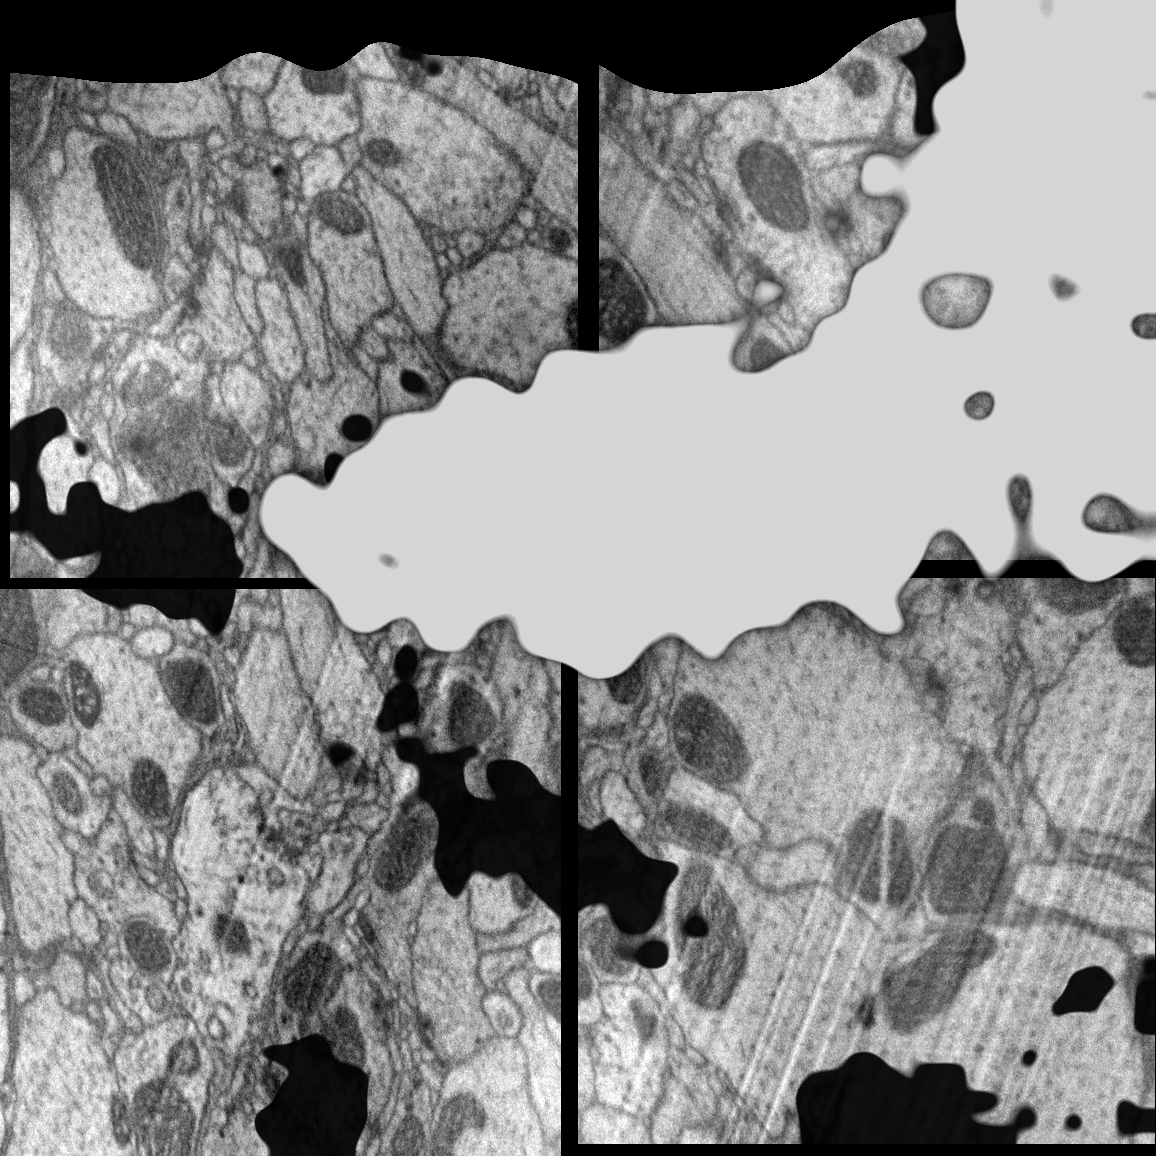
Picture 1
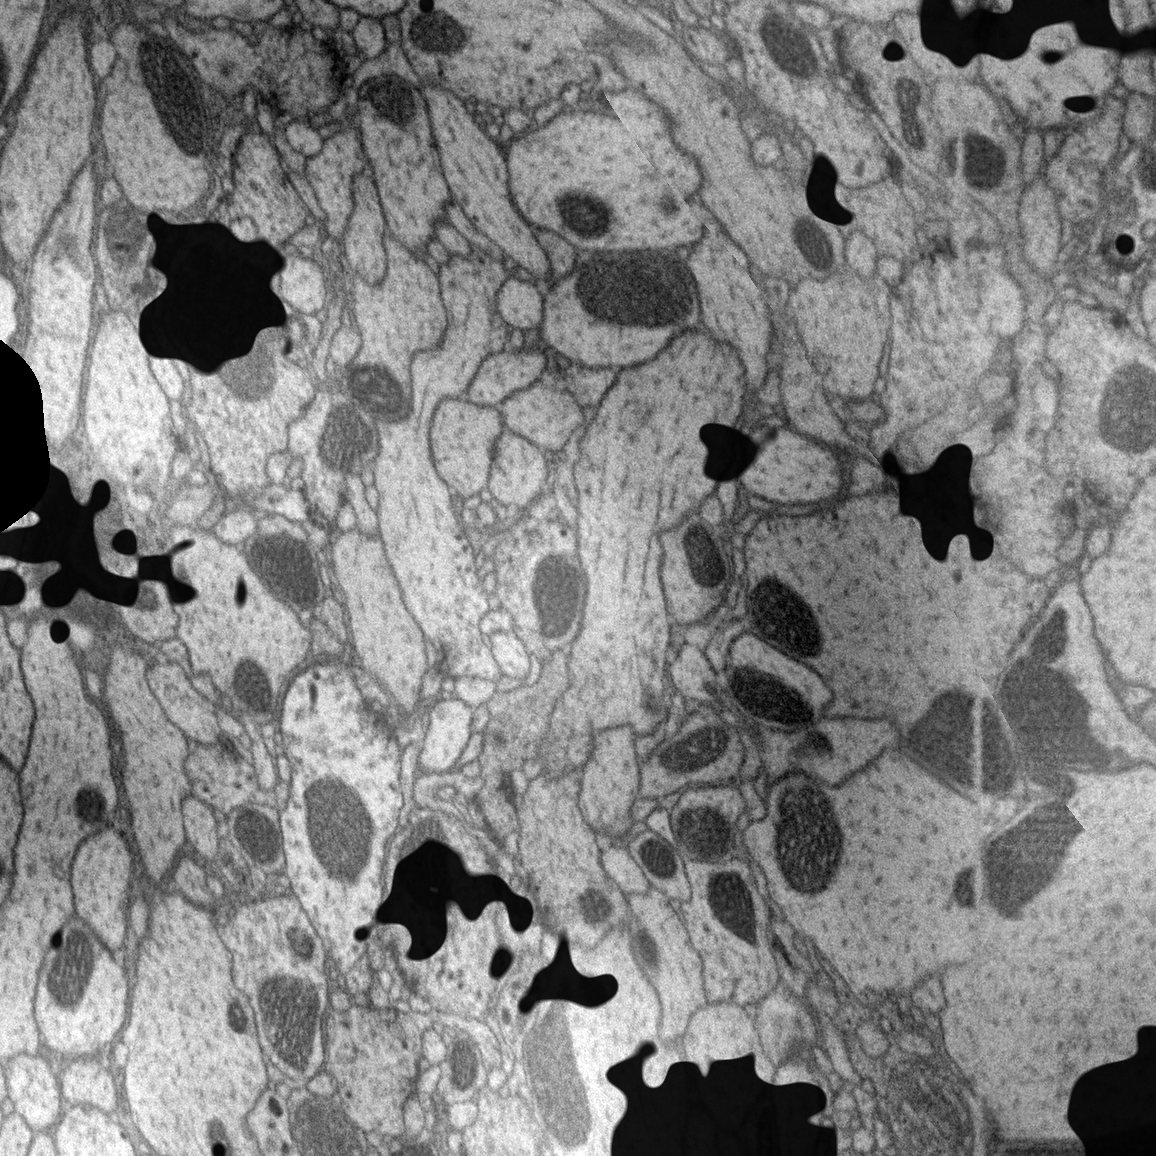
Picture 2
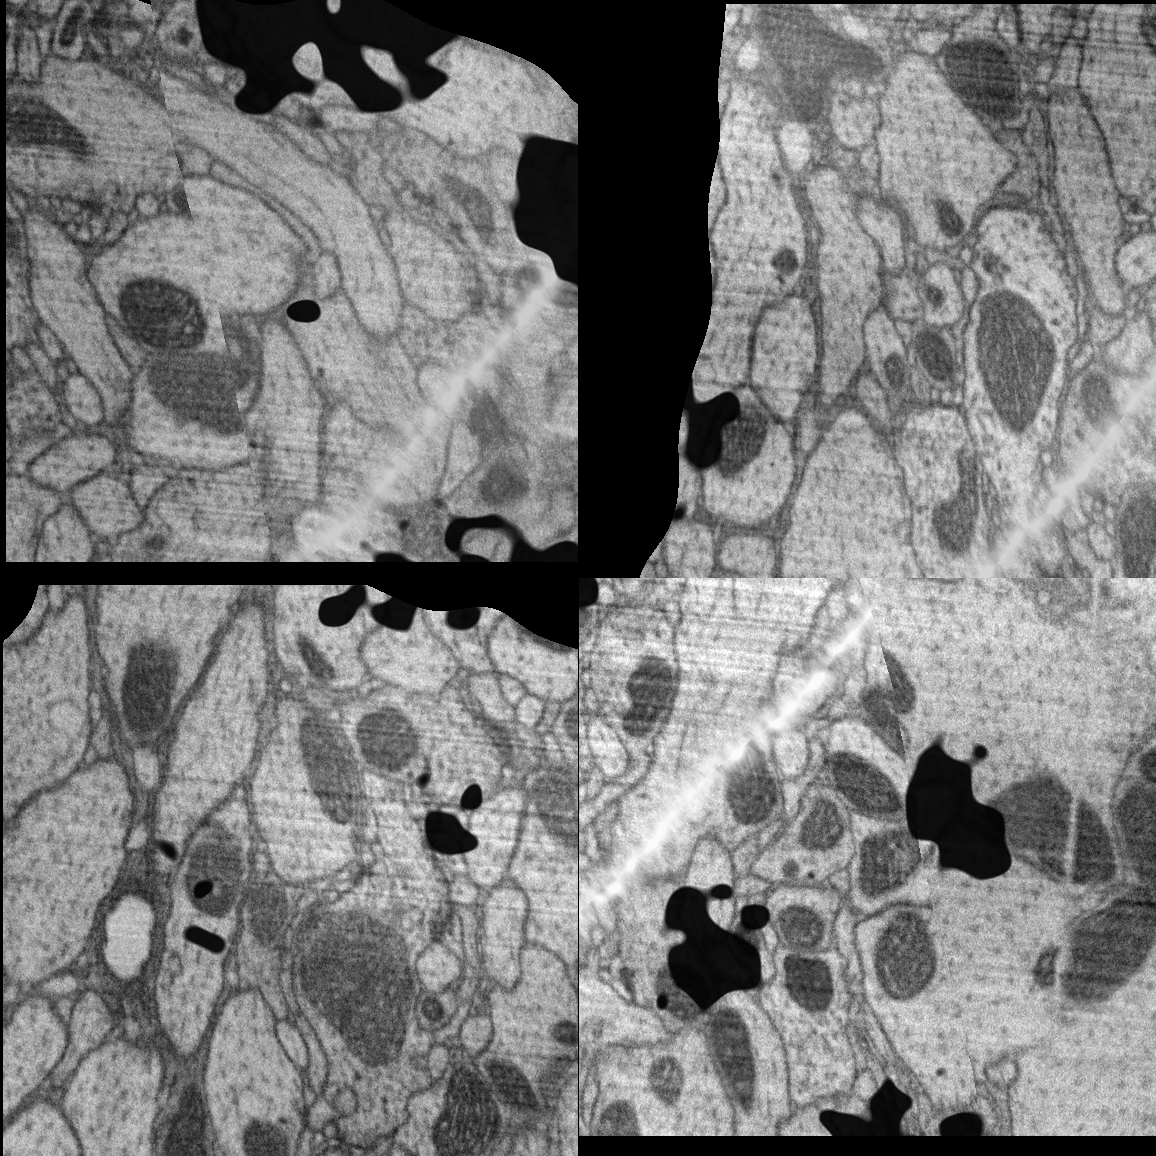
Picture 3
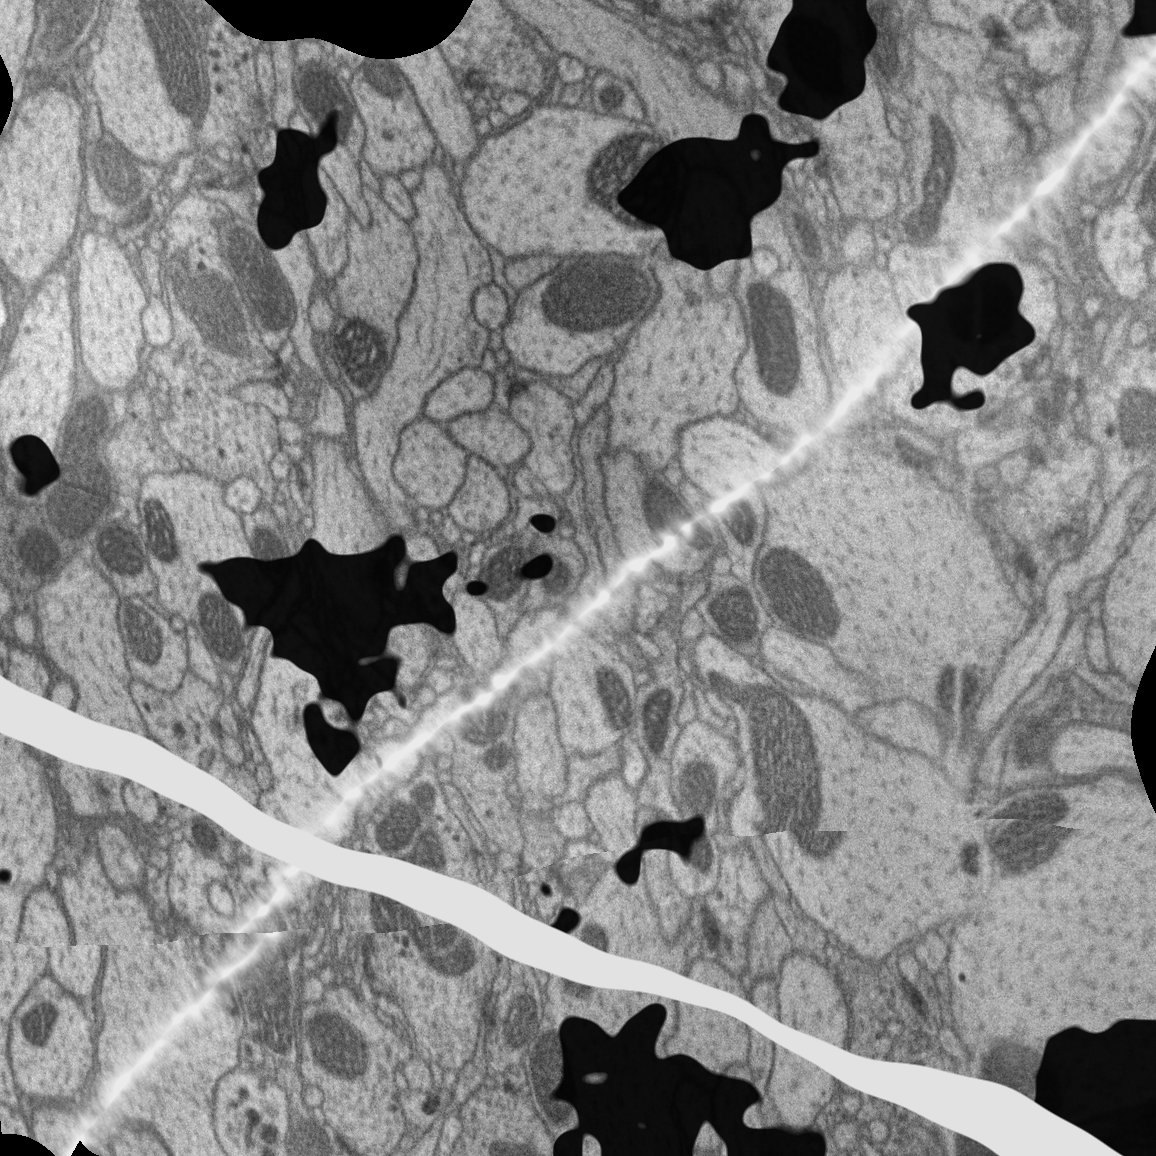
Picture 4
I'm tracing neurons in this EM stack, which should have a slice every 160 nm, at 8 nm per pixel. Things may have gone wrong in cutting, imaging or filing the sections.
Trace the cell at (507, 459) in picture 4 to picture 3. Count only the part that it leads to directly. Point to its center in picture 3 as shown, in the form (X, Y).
(106, 504)

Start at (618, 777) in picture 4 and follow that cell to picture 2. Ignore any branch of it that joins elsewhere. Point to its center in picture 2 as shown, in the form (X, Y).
(662, 948)

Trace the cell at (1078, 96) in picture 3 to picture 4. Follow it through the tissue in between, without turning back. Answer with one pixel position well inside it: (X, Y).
(348, 547)

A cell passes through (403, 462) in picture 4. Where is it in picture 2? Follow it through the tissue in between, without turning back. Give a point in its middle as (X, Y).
(464, 435)

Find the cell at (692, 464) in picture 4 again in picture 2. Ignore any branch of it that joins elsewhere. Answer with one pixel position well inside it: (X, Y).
(781, 465)

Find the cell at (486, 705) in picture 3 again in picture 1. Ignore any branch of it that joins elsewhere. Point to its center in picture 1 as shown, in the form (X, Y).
(252, 111)

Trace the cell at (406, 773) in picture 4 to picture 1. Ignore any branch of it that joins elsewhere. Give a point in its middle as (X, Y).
(341, 850)

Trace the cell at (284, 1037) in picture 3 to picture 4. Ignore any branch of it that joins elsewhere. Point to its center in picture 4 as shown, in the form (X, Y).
(158, 322)

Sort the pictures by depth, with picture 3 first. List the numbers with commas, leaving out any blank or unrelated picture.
3, 2, 1, 4

